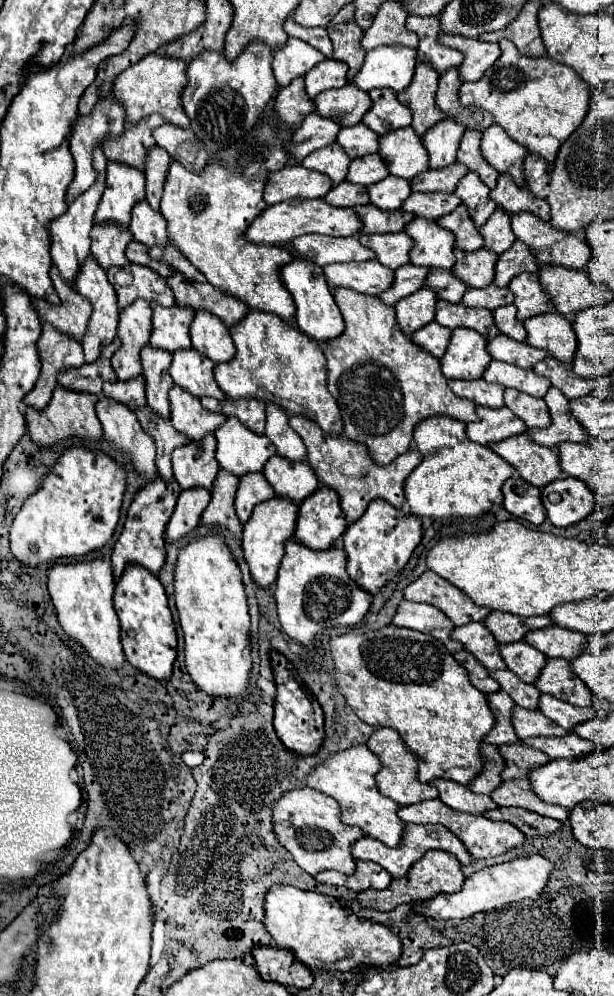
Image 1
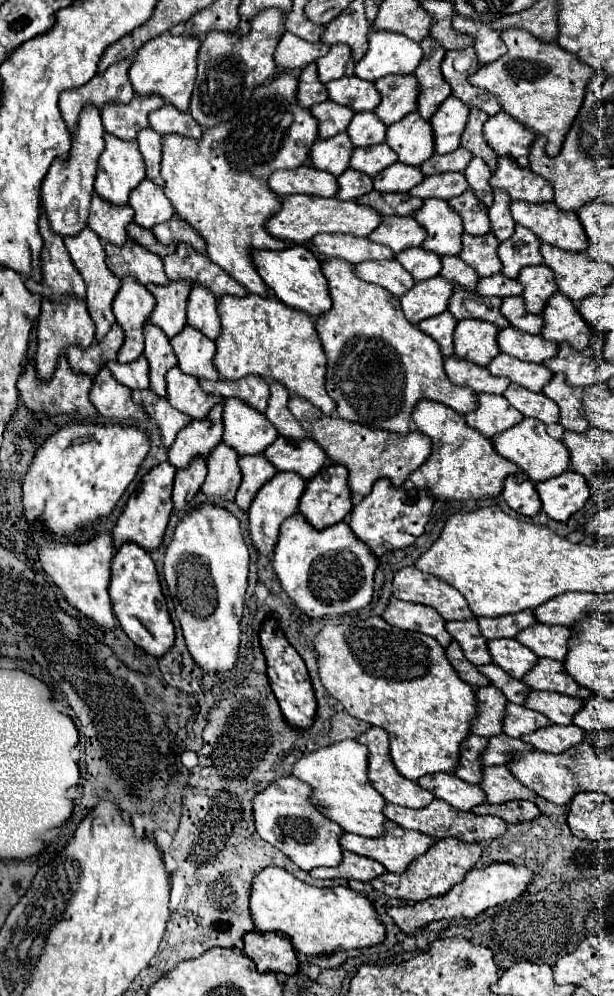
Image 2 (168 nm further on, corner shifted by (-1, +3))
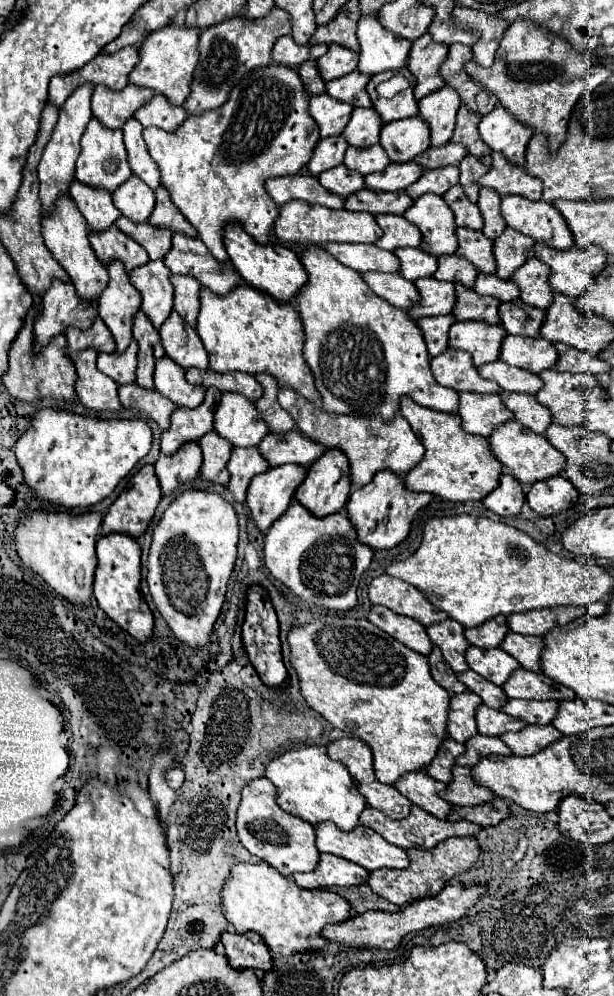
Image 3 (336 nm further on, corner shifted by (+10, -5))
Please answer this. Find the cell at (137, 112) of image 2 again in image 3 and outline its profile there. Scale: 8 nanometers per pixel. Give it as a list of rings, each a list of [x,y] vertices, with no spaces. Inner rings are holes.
[[[98,85],[92,95],[92,113],[108,129],[120,129],[136,109],[146,105],[154,97],[152,89],[140,89],[126,85],[122,91],[110,91]]]

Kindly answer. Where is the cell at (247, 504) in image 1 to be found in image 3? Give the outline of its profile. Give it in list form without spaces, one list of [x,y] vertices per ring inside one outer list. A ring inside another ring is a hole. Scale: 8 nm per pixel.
[[[234,449],[232,457],[228,461],[228,471],[230,471],[230,483],[228,489],[234,495],[238,503],[246,501],[246,489],[250,481],[264,473],[264,469],[270,469],[266,459],[258,453],[258,449]]]

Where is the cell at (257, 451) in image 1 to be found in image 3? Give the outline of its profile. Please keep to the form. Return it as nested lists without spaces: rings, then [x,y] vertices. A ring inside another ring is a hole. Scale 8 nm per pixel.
[[[222,393],[214,413],[214,431],[234,447],[256,447],[268,435],[254,403],[240,393]]]

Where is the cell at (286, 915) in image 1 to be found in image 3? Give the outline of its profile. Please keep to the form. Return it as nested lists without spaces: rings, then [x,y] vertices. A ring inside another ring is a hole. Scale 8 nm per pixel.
[[[238,863],[232,867],[232,873],[226,881],[226,887],[222,891],[222,913],[224,917],[234,925],[236,933],[248,933],[256,931],[268,945],[268,949],[274,955],[294,955],[294,953],[308,953],[308,951],[318,951],[326,949],[332,945],[332,941],[322,937],[322,929],[330,923],[342,923],[350,917],[350,905],[344,897],[324,891],[324,889],[302,889],[294,883],[294,879],[280,875],[274,867],[268,867],[266,863]]]

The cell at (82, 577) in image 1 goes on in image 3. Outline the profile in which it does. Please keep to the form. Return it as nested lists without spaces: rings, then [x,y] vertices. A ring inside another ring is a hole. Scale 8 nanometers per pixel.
[[[32,513],[22,517],[14,533],[18,557],[66,601],[76,607],[88,607],[94,595],[94,569],[98,565],[96,537],[100,523],[102,517],[98,513],[82,513],[76,517],[66,513]]]

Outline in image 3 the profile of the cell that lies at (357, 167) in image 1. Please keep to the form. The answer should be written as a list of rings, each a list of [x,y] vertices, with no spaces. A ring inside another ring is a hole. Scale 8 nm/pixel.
[[[372,145],[368,149],[348,147],[346,157],[344,157],[344,165],[350,171],[356,171],[364,177],[368,173],[376,173],[376,171],[386,169],[390,165],[390,159],[388,159],[386,151],[380,145]]]

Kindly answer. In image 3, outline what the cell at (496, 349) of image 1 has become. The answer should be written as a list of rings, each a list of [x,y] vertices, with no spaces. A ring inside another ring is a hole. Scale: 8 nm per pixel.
[[[508,335],[504,337],[500,347],[500,359],[508,365],[514,365],[532,373],[540,373],[544,369],[550,369],[556,363],[558,351],[550,341],[542,337],[530,339],[520,335]]]

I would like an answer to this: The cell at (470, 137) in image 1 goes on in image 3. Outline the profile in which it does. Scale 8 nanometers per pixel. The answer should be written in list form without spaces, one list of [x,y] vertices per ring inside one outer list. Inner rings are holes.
[[[460,107],[452,143],[462,143],[468,149],[468,155],[478,157],[488,167],[490,165],[490,149],[482,143],[482,139],[478,135],[478,123],[480,123],[480,115],[470,113],[466,107]]]

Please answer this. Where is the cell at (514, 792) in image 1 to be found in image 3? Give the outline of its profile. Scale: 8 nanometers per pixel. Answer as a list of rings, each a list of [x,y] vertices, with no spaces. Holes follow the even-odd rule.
[[[454,767],[452,769],[452,783],[448,785],[448,791],[444,791],[444,799],[452,805],[460,805],[460,807],[476,807],[476,805],[484,805],[492,799],[496,799],[496,795],[492,791],[488,791],[486,787],[478,785],[470,773],[470,767]]]

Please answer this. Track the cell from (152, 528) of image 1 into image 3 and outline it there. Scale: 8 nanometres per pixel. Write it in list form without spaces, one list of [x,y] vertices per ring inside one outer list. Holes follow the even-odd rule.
[[[144,465],[132,477],[130,487],[126,491],[122,491],[122,495],[108,509],[108,515],[102,519],[102,535],[124,533],[128,537],[138,539],[140,535],[146,533],[146,527],[150,525],[160,499],[162,499],[162,491],[160,491],[160,485],[158,485],[158,479],[156,479],[156,473],[154,473],[154,465]]]

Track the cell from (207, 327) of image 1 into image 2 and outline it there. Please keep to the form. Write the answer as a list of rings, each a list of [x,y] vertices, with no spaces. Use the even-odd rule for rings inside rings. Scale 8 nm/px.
[[[193,283],[189,293],[187,323],[213,341],[221,333],[221,321],[217,315],[217,297],[213,297],[213,293],[209,289],[203,289],[203,285],[199,283]]]

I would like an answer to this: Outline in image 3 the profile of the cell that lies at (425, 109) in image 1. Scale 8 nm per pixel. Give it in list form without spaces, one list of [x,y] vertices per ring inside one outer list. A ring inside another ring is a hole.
[[[428,33],[412,43],[408,69],[416,77],[416,87],[414,87],[416,101],[444,87],[444,81],[438,75],[438,67],[446,59],[446,55],[448,55],[448,47],[434,43]]]

